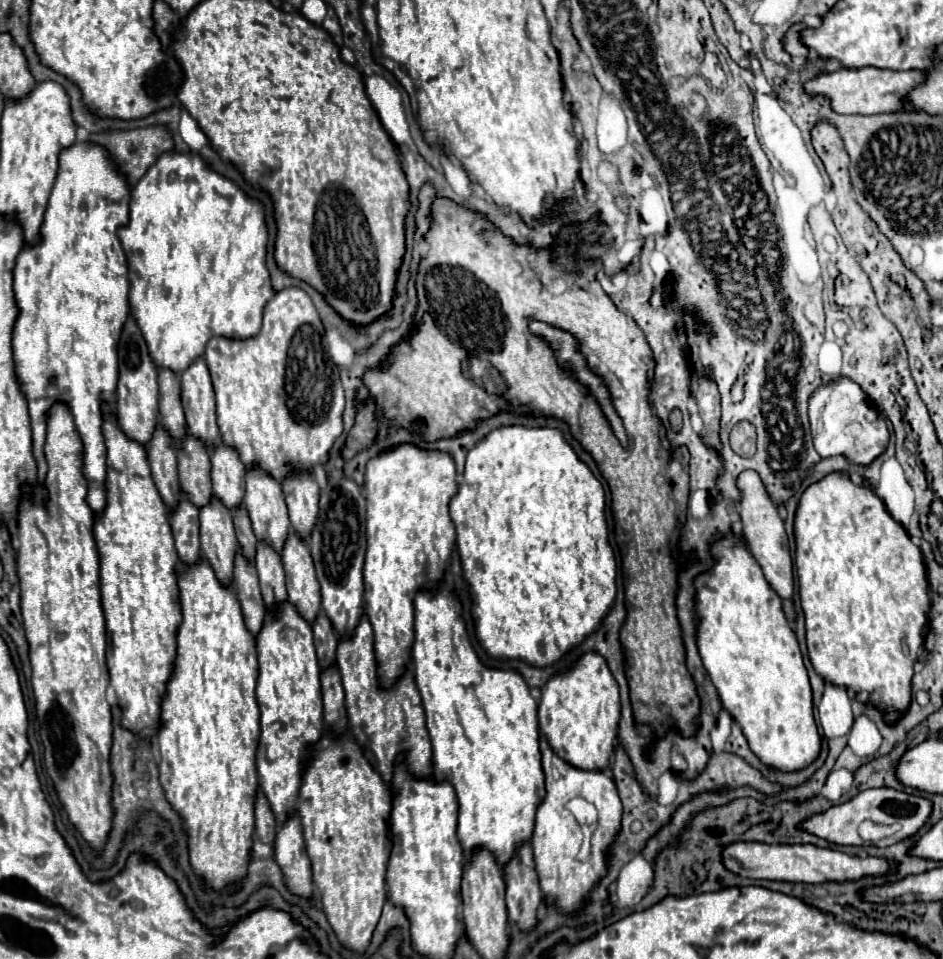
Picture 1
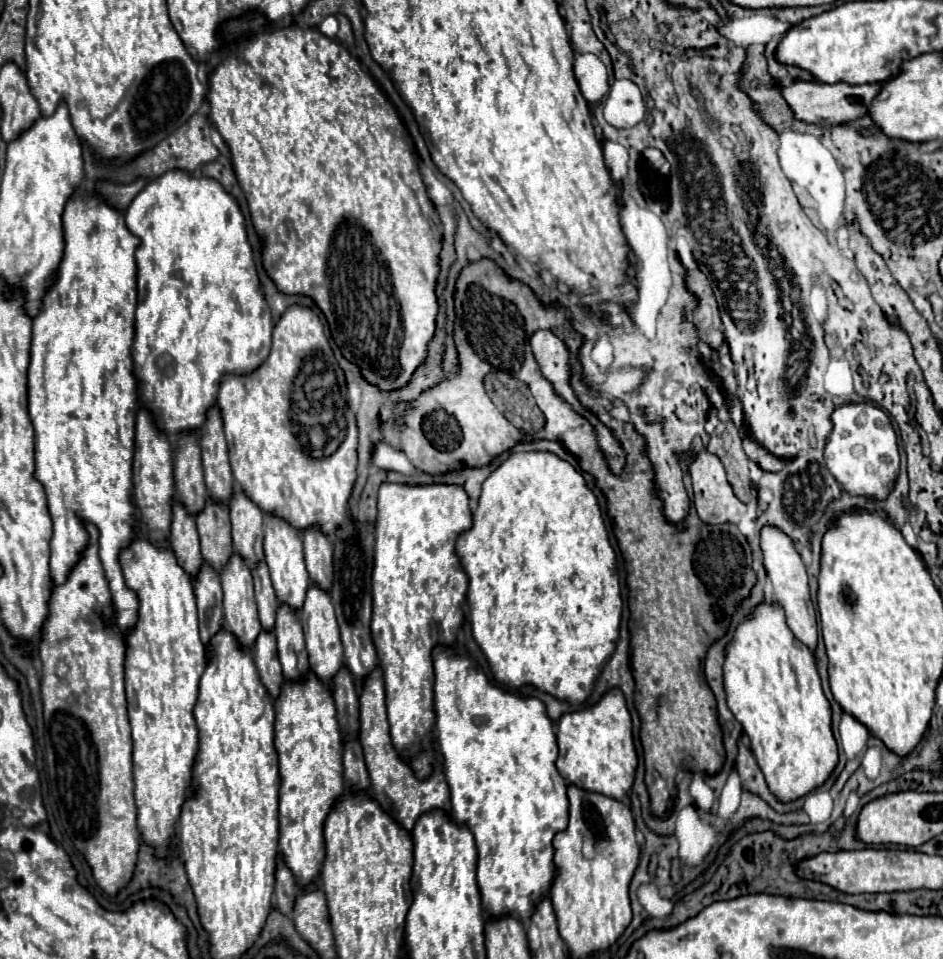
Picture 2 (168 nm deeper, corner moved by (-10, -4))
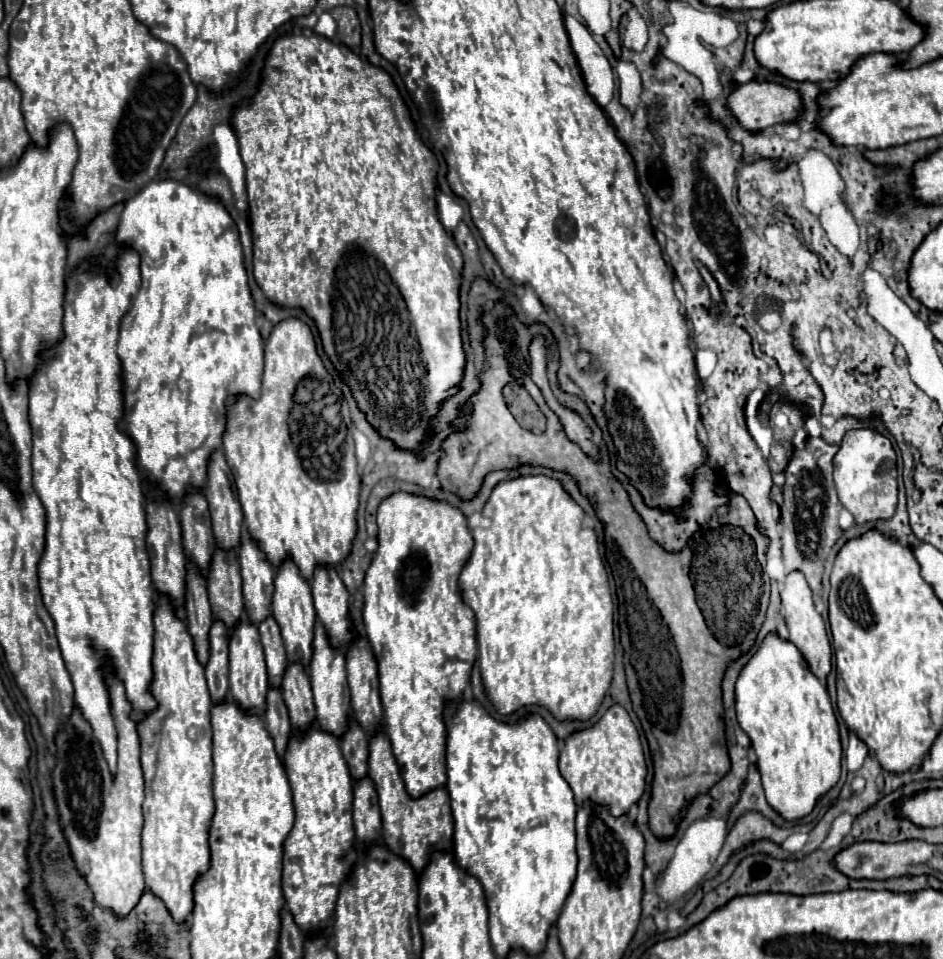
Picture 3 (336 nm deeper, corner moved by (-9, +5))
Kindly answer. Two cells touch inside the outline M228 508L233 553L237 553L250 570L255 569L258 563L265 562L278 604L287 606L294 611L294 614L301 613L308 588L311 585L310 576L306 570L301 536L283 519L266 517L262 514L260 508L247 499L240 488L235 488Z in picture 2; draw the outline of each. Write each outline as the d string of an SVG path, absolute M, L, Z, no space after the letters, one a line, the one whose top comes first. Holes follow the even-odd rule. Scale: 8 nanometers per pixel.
M235 488L229 502L229 517L233 539L233 553L237 553L250 570L265 562L264 531L266 516L240 488Z
M266 517L264 554L278 604L287 606L298 615L302 612L308 588L311 585L310 576L306 570L301 536L283 519Z

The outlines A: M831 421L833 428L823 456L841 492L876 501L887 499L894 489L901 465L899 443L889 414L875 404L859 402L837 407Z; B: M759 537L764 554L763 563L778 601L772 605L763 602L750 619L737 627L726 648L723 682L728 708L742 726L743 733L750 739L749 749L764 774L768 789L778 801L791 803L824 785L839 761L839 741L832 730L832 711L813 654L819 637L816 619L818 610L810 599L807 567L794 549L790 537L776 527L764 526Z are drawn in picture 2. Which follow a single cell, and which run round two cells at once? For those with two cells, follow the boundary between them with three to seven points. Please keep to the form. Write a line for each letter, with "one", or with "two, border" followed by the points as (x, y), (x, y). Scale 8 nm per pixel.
A: one
B: two, border (776, 603), (783, 611), (785, 623), (793, 636), (813, 651)

